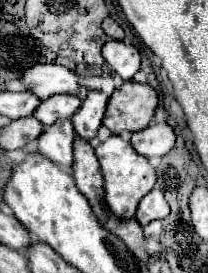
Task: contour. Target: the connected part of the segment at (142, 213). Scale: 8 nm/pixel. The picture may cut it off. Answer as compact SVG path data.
M153 189L151 193L147 193L147 195L141 199L139 209L137 209L137 213L135 213L135 219L139 219L141 225L147 225L149 221L165 219L167 215L169 215L169 203L165 201L163 191Z

